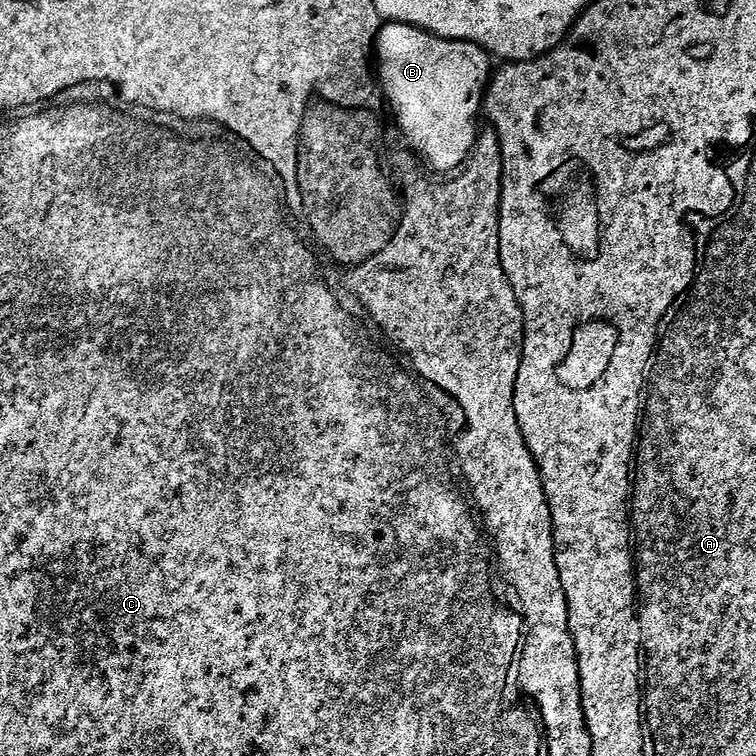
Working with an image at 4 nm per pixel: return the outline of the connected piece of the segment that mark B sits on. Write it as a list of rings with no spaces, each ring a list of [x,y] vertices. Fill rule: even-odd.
[[[391,22],[381,27],[374,52],[378,57],[378,79],[387,103],[393,109],[400,108],[394,116],[400,119],[398,128],[403,139],[433,173],[452,174],[463,168],[476,146],[476,119],[481,119],[484,98],[494,75],[493,57],[476,44],[447,40],[409,24]]]

